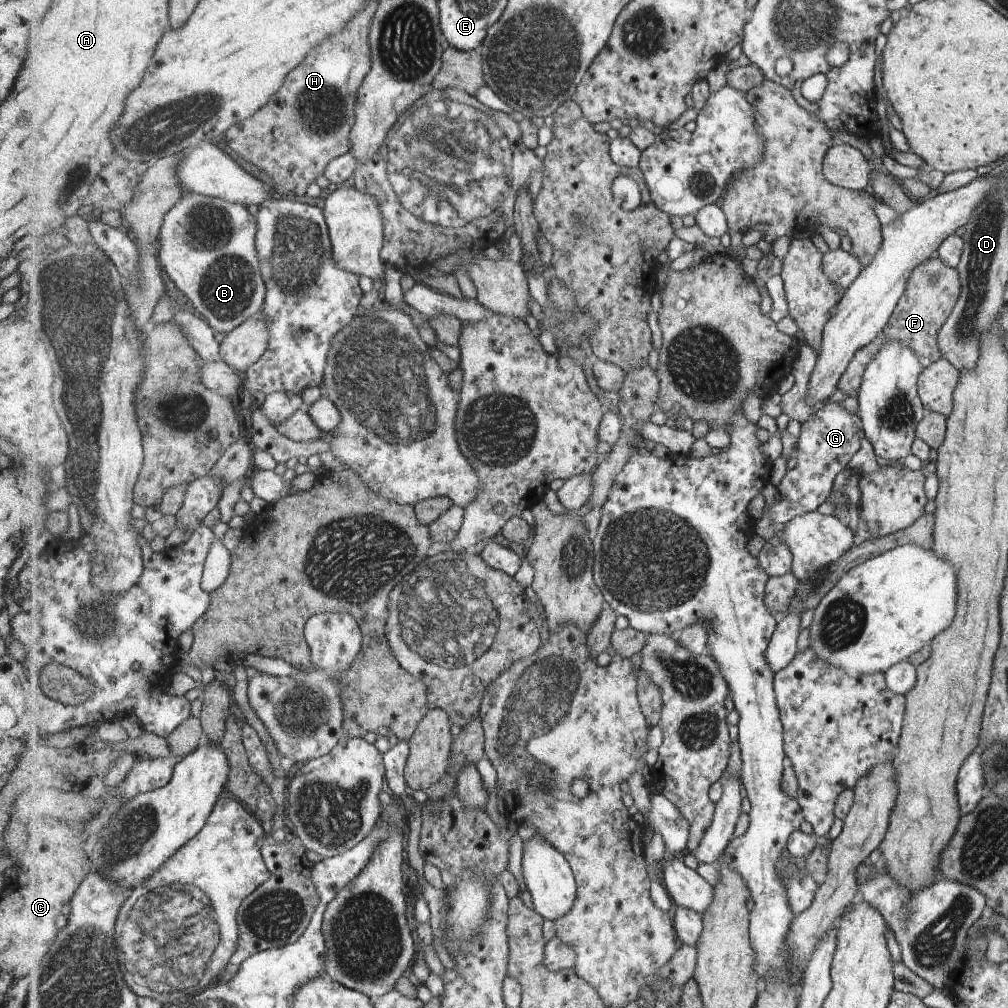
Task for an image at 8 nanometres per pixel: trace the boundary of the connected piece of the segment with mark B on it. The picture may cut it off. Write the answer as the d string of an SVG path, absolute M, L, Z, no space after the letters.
M188 192L167 212L161 228L160 251L157 257L173 283L187 296L196 313L217 332L225 335L245 324L266 305L266 282L260 270L255 236L257 219L247 205Z

